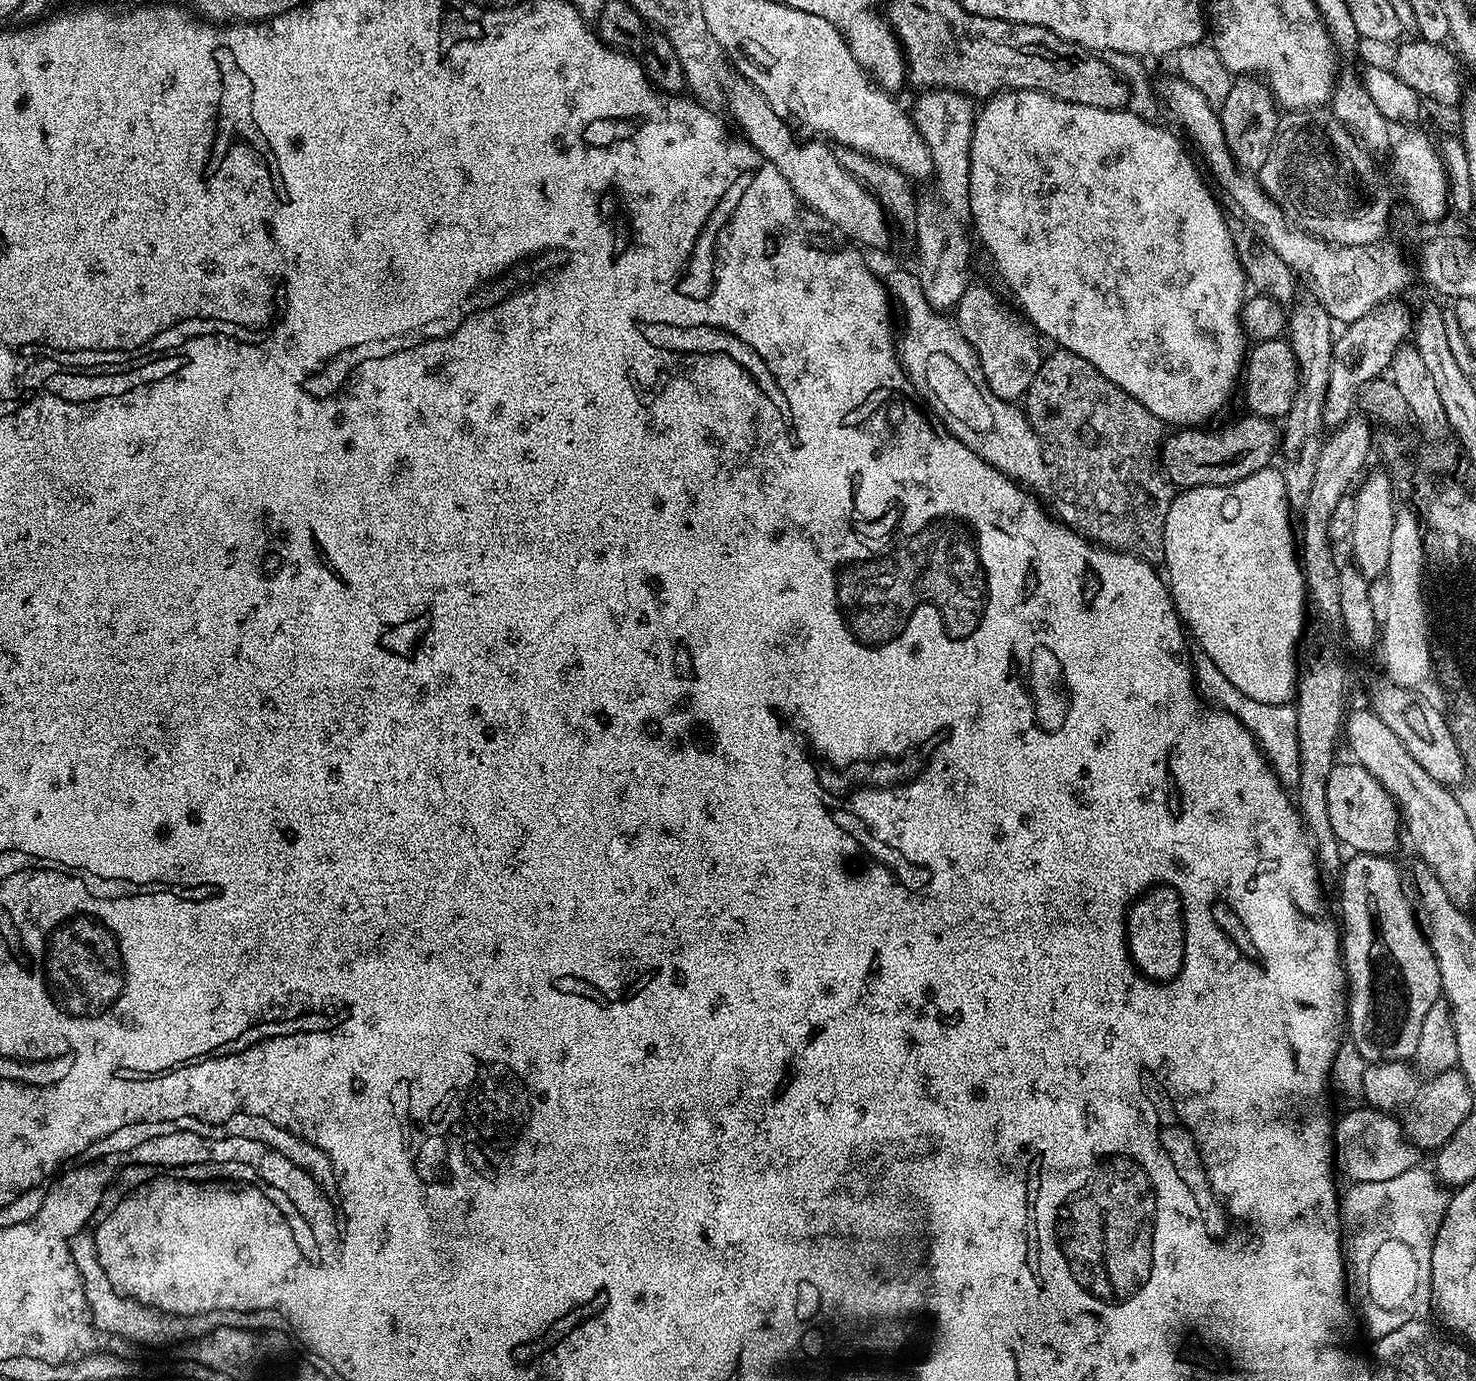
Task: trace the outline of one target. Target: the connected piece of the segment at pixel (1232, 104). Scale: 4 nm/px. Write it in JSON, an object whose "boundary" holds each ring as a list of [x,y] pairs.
{"boundary":[[[1260,78],[1237,79],[1226,102],[1219,107],[1218,115],[1222,130],[1225,132],[1226,147],[1232,152],[1233,161],[1245,173],[1259,173],[1266,158],[1270,158],[1272,145],[1275,144],[1277,135],[1281,131],[1282,112],[1271,88]]]}

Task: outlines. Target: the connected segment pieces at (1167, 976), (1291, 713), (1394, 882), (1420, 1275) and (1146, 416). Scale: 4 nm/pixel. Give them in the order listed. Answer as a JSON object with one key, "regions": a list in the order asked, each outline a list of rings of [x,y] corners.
{"regions":[[[[1157,886],[1134,900],[1125,917],[1125,941],[1129,957],[1141,975],[1168,982],[1180,972],[1184,961],[1183,905],[1175,889]]],[[[1212,668],[1210,674],[1197,671],[1194,679],[1197,693],[1209,705],[1223,708],[1232,716],[1236,716],[1242,721],[1250,731],[1252,737],[1259,744],[1265,760],[1268,761],[1273,772],[1280,777],[1281,781],[1288,782],[1296,778],[1300,770],[1299,762],[1299,742],[1298,742],[1298,718],[1296,709],[1291,703],[1287,704],[1267,704],[1266,702],[1254,702],[1254,698],[1246,698],[1235,686],[1222,674],[1222,670]]],[[[1365,852],[1349,855],[1343,861],[1338,896],[1348,896],[1352,904],[1360,904],[1360,900],[1368,900],[1368,904],[1372,904],[1372,912],[1380,916],[1380,932],[1384,932],[1388,956],[1391,963],[1396,963],[1395,971],[1403,981],[1404,993],[1407,996],[1404,1020],[1412,1031],[1419,1032],[1426,1014],[1430,1011],[1430,1006],[1441,999],[1440,972],[1436,968],[1436,962],[1423,935],[1418,931],[1413,905],[1412,908],[1408,905],[1408,892],[1400,881],[1400,872],[1396,869],[1394,861],[1395,859],[1386,856],[1375,856]]],[[[1417,1166],[1406,1170],[1406,1174],[1397,1174],[1394,1178],[1389,1178],[1387,1182],[1362,1182],[1361,1184],[1353,1183],[1352,1189],[1348,1193],[1343,1193],[1342,1203],[1340,1206],[1340,1214],[1342,1217],[1343,1227],[1346,1229],[1346,1268],[1350,1273],[1350,1288],[1353,1293],[1356,1293],[1359,1288],[1362,1288],[1364,1276],[1366,1274],[1398,1274],[1396,1280],[1412,1280],[1412,1298],[1432,1298],[1432,1279],[1430,1278],[1430,1258],[1434,1250],[1434,1238],[1438,1234],[1438,1230],[1442,1226],[1442,1218],[1448,1209],[1449,1193],[1438,1183],[1438,1177],[1435,1171],[1428,1172],[1423,1166]]],[[[1068,352],[1041,359],[1038,374],[1034,374],[1034,382],[1030,382],[1022,397],[1022,411],[1044,445],[1050,492],[1056,495],[1055,515],[1083,539],[1101,548],[1128,552],[1149,562],[1163,561],[1166,514],[1174,495],[1174,485],[1161,467],[1160,452],[1166,437],[1164,421],[1140,408],[1138,400],[1126,394],[1126,390],[1116,392],[1084,360],[1068,356]]]]}

